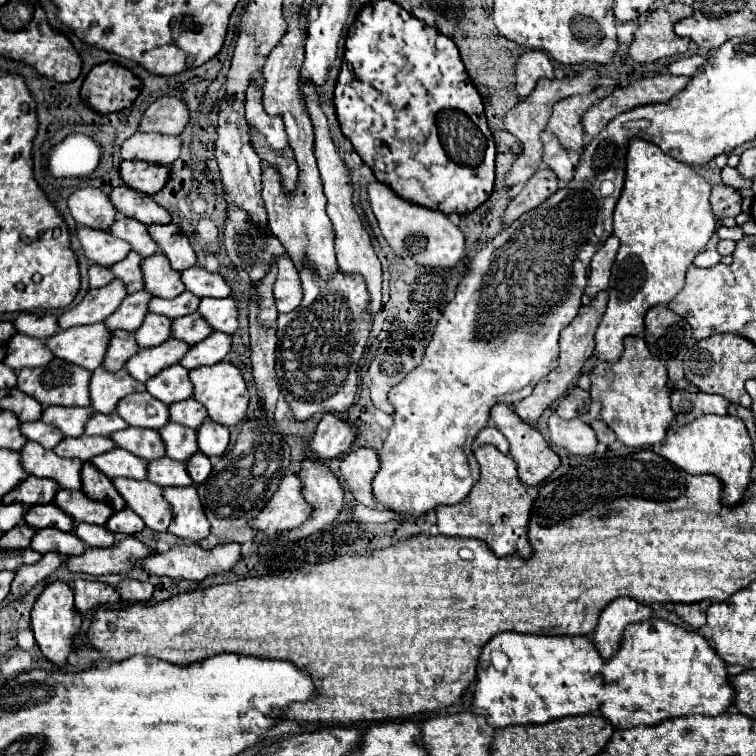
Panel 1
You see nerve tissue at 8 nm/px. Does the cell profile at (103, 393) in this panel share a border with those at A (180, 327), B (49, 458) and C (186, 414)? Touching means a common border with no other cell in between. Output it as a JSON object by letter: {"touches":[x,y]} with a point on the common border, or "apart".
{"A":"apart","B":"apart","C":"apart"}

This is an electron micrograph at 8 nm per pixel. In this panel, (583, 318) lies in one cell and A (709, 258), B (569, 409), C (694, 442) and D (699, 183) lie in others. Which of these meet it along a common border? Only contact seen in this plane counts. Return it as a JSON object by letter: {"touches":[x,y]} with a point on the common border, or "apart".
{"A":"apart","B":{"touches":[567,392]},"C":"apart","D":{"touches":[599,322]}}

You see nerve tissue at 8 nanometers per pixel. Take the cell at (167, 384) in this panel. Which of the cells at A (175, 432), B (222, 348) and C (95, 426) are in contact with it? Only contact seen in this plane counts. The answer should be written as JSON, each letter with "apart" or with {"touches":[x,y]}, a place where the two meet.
{"A":"apart","B":{"touches":[183,367]},"C":"apart"}

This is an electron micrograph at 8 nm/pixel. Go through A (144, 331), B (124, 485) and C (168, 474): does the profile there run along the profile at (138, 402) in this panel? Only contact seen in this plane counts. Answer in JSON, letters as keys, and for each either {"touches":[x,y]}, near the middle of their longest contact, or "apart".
{"A":"apart","B":"apart","C":"apart"}

